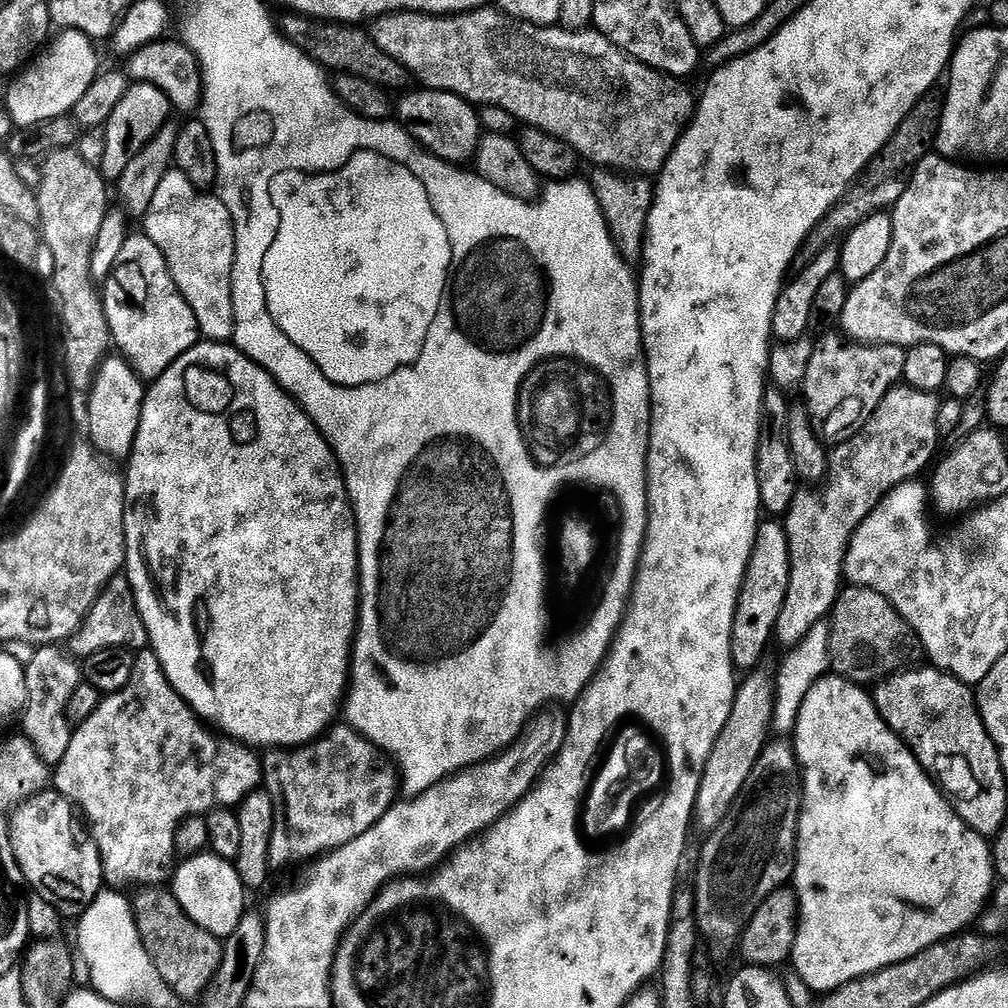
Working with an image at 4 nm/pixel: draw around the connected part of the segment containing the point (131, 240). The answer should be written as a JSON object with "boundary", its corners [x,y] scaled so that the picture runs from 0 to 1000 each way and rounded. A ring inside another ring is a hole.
{"boundary":[[[130,233],[123,241],[118,265],[113,273],[115,287],[111,290],[111,299],[106,299],[105,311],[114,344],[117,343],[124,349],[120,350],[133,360],[133,365],[140,374],[158,375],[172,361],[186,353],[188,347],[199,340],[200,330],[192,308],[187,303],[186,296],[179,290],[178,284],[174,282],[171,268],[167,265],[167,257],[147,233],[138,233]]]}

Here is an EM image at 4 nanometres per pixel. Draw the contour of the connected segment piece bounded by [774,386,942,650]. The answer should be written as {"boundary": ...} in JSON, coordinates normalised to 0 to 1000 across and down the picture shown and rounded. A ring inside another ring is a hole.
{"boundary":[[[890,383],[884,385],[879,391],[879,395],[875,395],[875,399],[871,403],[871,407],[867,407],[867,411],[855,423],[853,429],[847,431],[847,435],[843,435],[839,438],[828,441],[821,450],[821,471],[819,479],[816,481],[817,489],[814,492],[805,492],[804,489],[798,488],[802,486],[791,487],[790,493],[786,501],[782,503],[782,507],[776,513],[776,519],[780,526],[780,534],[784,538],[784,581],[780,589],[780,597],[776,601],[776,609],[772,609],[772,617],[770,618],[770,629],[768,632],[769,638],[775,639],[778,645],[785,645],[791,639],[797,637],[797,634],[804,629],[805,623],[812,617],[816,616],[818,612],[824,608],[825,603],[829,599],[829,594],[832,593],[837,574],[837,555],[841,549],[841,540],[845,536],[845,531],[851,526],[851,522],[861,513],[861,511],[870,504],[875,498],[875,494],[879,490],[883,490],[883,486],[887,486],[892,480],[897,480],[900,476],[910,475],[914,470],[913,467],[920,462],[921,459],[926,459],[925,451],[929,448],[929,436],[934,436],[934,429],[930,425],[930,417],[932,415],[934,398],[930,396],[924,389],[912,389],[900,383]]]}

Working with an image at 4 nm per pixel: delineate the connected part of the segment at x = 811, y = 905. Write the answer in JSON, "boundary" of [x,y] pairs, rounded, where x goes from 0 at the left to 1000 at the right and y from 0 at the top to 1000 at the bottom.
{"boundary":[[[817,670],[800,688],[788,725],[788,732],[790,732],[788,745],[796,767],[797,789],[794,796],[794,812],[790,819],[790,860],[788,862],[788,884],[792,894],[792,924],[786,939],[784,956],[785,959],[790,959],[789,967],[810,986],[827,984],[845,972],[854,972],[856,968],[874,964],[876,960],[882,960],[891,954],[907,950],[907,946],[927,938],[933,933],[955,926],[957,922],[967,918],[973,912],[986,884],[986,862],[981,834],[968,826],[949,808],[941,791],[917,765],[900,738],[873,711],[868,693],[857,687],[860,686],[854,680],[847,679],[836,671]]]}

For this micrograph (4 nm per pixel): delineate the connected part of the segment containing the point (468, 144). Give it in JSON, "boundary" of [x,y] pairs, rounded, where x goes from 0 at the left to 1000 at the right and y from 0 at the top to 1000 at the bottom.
{"boundary":[[[405,89],[395,99],[396,122],[404,127],[409,138],[419,147],[424,147],[436,159],[446,163],[459,164],[459,159],[467,160],[476,148],[478,124],[475,110],[464,100],[448,91],[434,91],[432,89]]]}

